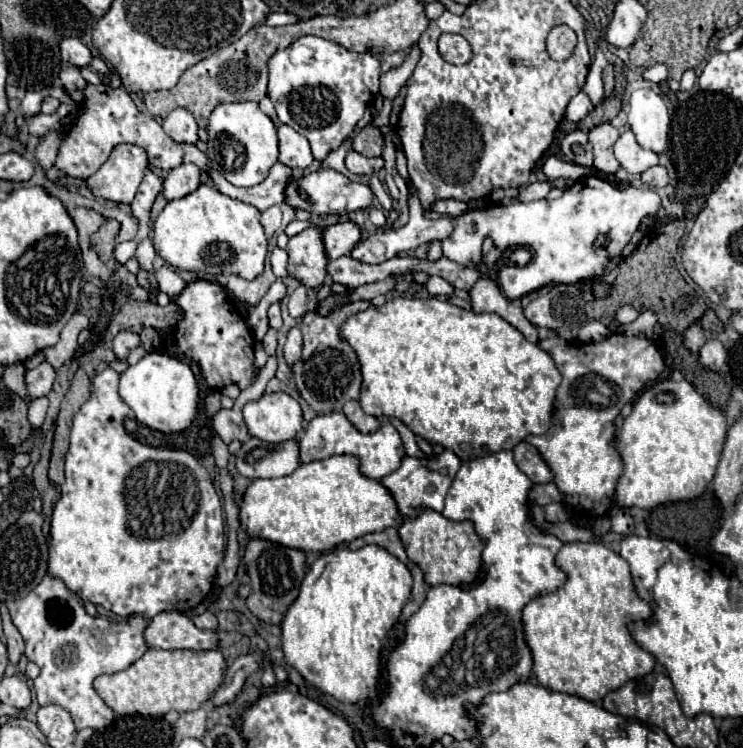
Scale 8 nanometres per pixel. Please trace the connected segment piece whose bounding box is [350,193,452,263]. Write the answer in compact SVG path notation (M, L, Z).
M410 193L408 205L410 205L410 221L404 227L400 227L400 229L392 229L392 227L390 229L378 229L376 233L360 239L350 255L354 259L362 261L362 263L382 263L382 261L392 259L392 257L404 253L404 251L416 249L416 247L420 247L424 243L430 243L434 239L444 239L444 237L450 235L450 231L452 231L452 217L442 217L442 219L428 219L428 217L424 217L420 201L412 193Z

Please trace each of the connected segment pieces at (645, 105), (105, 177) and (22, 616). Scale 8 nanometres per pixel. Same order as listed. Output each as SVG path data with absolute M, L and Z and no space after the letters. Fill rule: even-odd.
M636 89L630 97L628 125L642 147L656 153L666 151L670 115L660 93L654 89Z
M134 145L114 147L108 161L86 179L96 197L130 205L148 167L146 153Z
M46 575L26 597L10 601L8 609L16 629L24 639L24 655L42 669L34 679L38 703L58 703L68 709L76 729L108 727L114 719L114 711L110 711L96 695L92 681L98 675L128 669L148 651L144 631L150 625L150 619L142 615L130 615L120 621L90 617L78 597L72 595L60 579L50 575Z

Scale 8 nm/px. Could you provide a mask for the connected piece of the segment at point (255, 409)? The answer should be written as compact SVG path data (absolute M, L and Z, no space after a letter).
M270 393L244 407L244 423L252 437L284 443L302 433L302 409L288 393Z

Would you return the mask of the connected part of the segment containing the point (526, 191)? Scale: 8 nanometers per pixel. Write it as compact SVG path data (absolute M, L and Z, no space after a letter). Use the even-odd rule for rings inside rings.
M536 181L536 183L530 183L528 187L520 187L520 201L536 201L536 199L544 199L550 191L550 183L546 181Z

